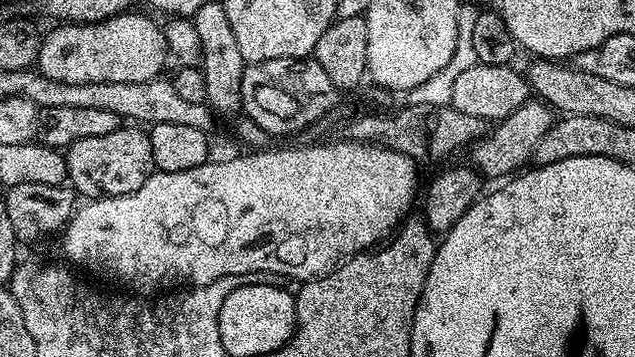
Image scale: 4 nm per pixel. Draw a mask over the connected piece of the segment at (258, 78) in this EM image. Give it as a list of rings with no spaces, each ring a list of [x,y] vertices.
[[[313,57],[252,62],[243,70],[242,112],[273,137],[313,124],[336,105],[337,96],[339,90]]]

